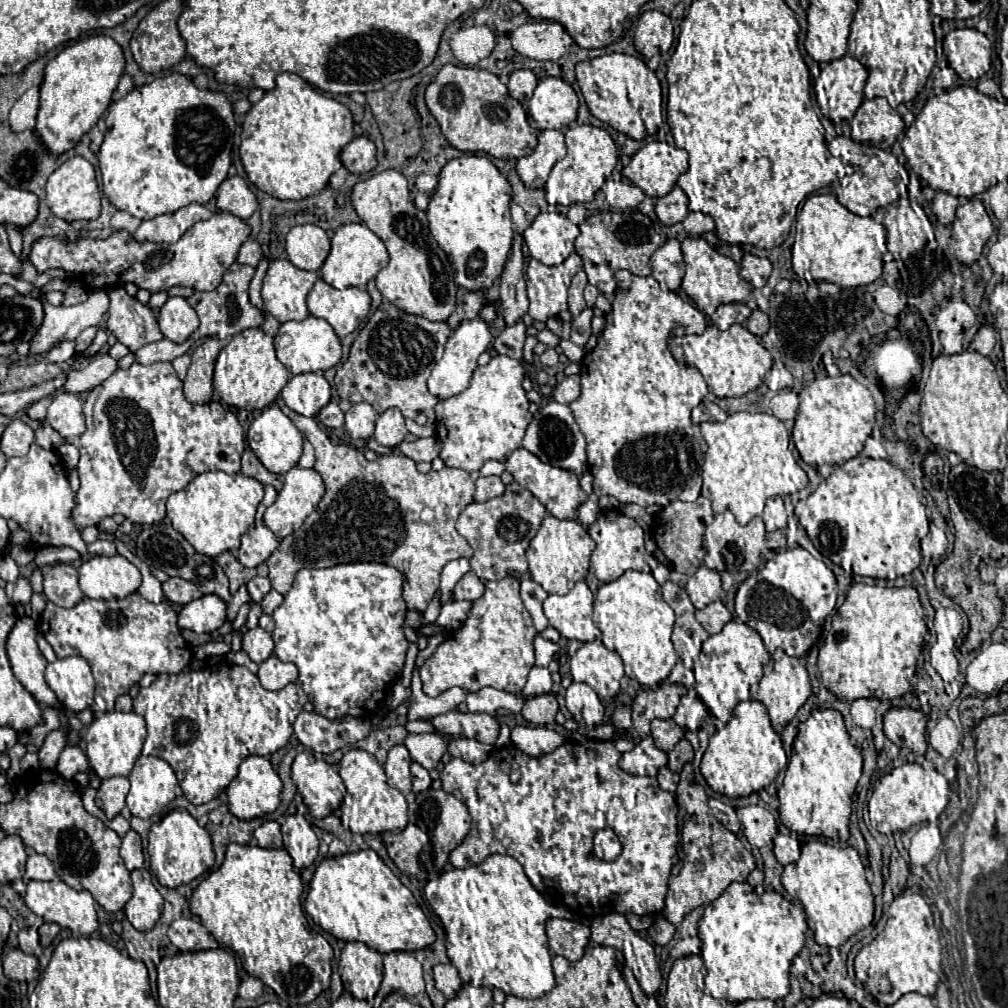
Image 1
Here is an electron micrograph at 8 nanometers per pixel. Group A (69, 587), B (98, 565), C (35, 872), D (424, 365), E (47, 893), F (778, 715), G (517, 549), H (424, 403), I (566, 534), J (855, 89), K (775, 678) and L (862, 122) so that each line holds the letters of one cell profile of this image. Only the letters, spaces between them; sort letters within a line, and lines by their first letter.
A
B
C
D H
E
F K
G
I
J
L

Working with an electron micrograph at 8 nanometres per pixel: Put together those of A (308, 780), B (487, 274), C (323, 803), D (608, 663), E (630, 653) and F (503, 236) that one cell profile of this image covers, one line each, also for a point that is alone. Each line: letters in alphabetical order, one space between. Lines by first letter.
A C
B F
D
E

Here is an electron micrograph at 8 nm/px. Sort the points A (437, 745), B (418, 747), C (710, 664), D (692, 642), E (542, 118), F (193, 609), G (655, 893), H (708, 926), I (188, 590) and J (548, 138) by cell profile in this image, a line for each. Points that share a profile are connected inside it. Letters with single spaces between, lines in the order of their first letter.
A B
C
D
E
F
G
H
I
J

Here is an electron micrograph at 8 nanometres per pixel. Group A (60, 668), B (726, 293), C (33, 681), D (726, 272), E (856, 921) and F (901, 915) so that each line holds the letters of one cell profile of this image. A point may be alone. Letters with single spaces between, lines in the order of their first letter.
A
B D
C
E
F

